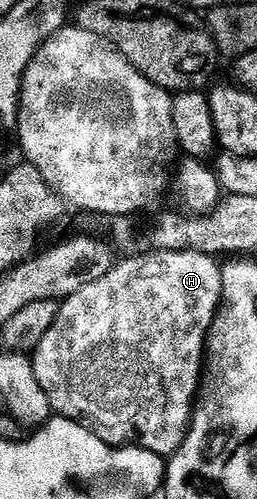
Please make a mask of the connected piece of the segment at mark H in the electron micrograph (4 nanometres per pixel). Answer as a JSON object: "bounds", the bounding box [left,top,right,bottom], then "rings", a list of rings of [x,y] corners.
{"bounds":[31,249,224,459],"rings":[[[183,249],[182,251],[147,251],[141,257],[128,257],[112,266],[112,269],[96,284],[82,287],[74,295],[70,295],[59,306],[59,313],[53,326],[46,331],[41,341],[31,354],[32,369],[35,371],[38,383],[45,389],[49,397],[49,403],[59,416],[79,419],[84,423],[91,423],[101,430],[109,429],[120,437],[125,437],[125,442],[141,449],[148,449],[151,453],[168,459],[177,453],[184,440],[188,438],[189,426],[192,423],[194,402],[202,388],[202,370],[206,365],[206,342],[208,340],[208,328],[212,326],[212,320],[216,317],[216,310],[220,307],[220,298],[224,291],[221,266],[216,265],[217,258],[207,253]]]}

